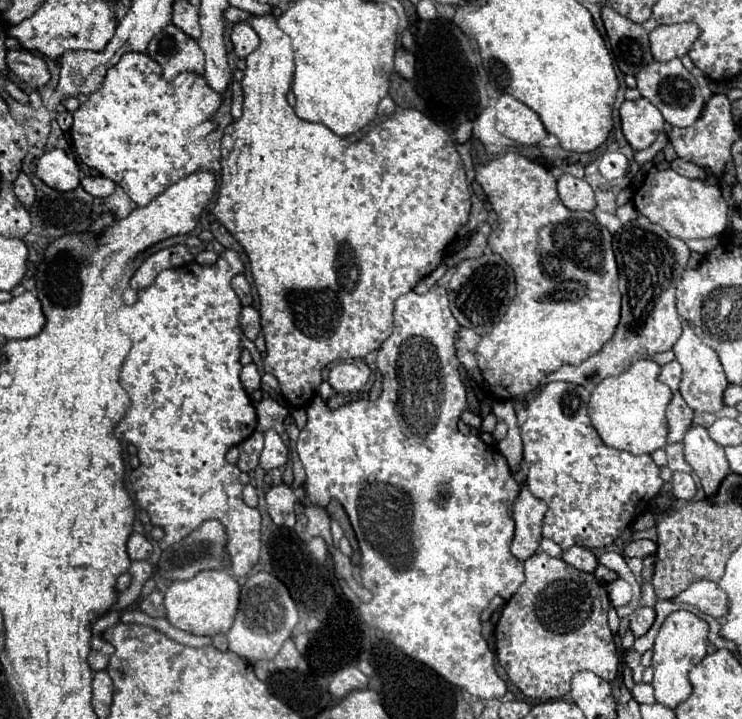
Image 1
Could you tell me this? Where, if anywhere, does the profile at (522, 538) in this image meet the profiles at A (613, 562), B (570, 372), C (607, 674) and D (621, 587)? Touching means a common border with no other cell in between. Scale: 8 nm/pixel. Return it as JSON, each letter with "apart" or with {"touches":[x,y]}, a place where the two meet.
{"A":"apart","B":"apart","C":{"touches":[531,555]},"D":"apart"}

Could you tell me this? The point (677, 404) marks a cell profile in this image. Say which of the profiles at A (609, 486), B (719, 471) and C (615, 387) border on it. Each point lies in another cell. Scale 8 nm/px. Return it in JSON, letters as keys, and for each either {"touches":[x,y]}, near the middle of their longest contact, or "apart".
{"A":"apart","B":{"touches":[685,434]},"C":{"touches":[666,419]}}

